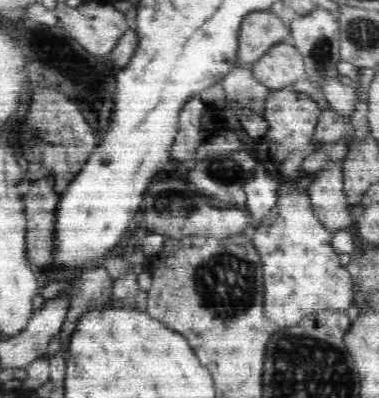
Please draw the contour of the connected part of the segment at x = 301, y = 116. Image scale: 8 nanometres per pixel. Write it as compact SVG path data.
M293 85L271 89L271 98L265 102L264 119L268 124L268 131L256 141L253 149L254 157L261 164L271 178L278 181L279 194L276 205L270 210L269 216L260 221L253 235L253 247L260 254L262 273L264 274L264 313L279 327L296 325L311 316L326 310L345 311L355 302L355 286L349 271L341 265L339 255L332 248L332 234L317 218L308 189L299 188L299 178L306 175L302 170L303 160L319 151L324 146L313 141L315 126L321 110L307 94L293 91Z

